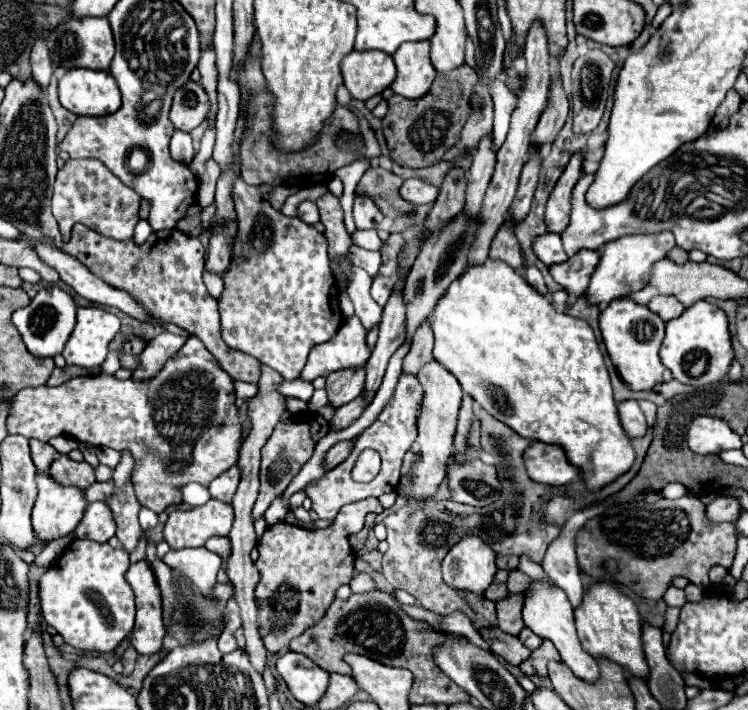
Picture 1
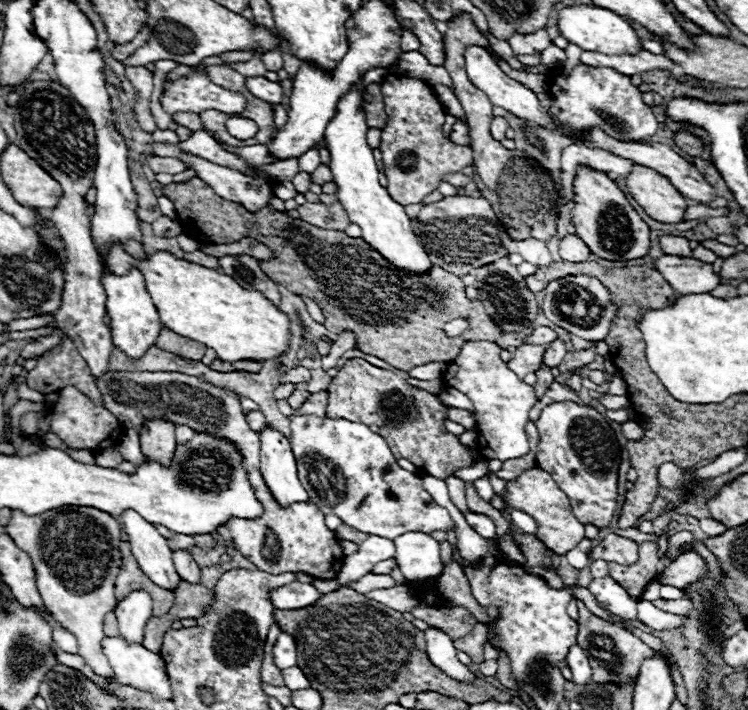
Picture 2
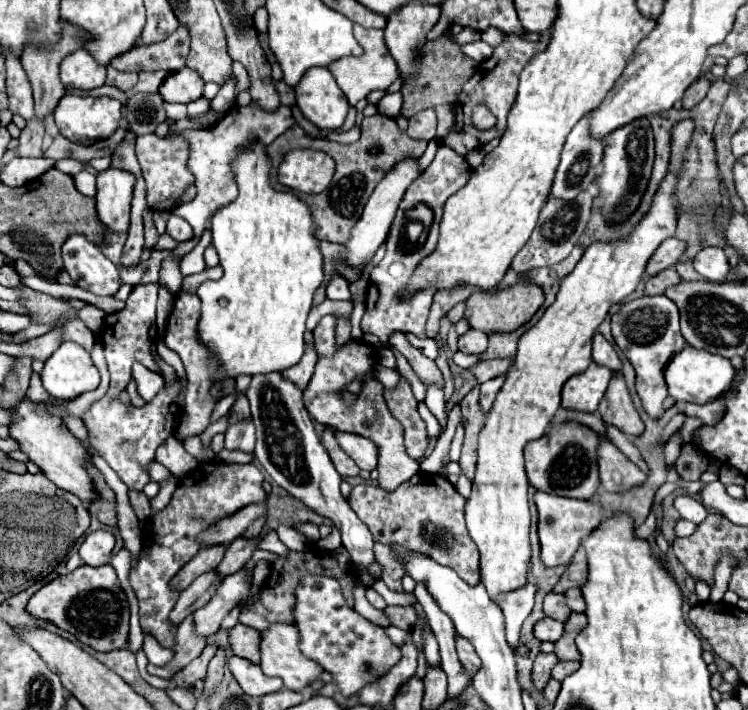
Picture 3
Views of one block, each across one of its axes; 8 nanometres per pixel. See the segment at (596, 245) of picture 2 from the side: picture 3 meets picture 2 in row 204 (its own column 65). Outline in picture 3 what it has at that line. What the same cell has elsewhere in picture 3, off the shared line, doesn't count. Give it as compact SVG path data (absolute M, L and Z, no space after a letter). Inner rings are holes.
M84 564L74 572L54 578L30 598L26 610L30 616L48 620L60 630L70 632L72 636L76 636L76 640L98 652L120 650L128 642L128 626L130 626L128 600L110 564L98 568Z

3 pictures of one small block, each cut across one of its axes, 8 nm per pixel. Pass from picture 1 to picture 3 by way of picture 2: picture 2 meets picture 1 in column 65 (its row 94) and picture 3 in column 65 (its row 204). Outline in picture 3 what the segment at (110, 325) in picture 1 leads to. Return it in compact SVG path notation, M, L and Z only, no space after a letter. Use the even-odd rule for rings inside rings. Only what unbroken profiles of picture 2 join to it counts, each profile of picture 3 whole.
M64 342L46 360L40 372L42 386L58 400L72 400L84 392L96 390L100 374L90 360L90 354L74 342Z

